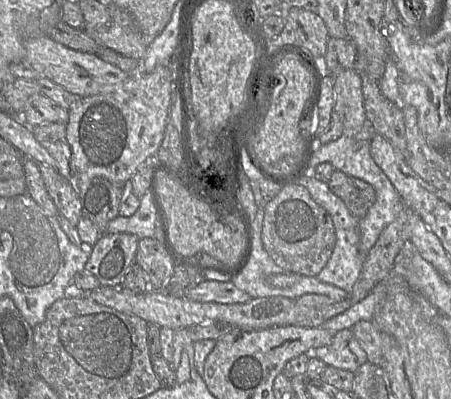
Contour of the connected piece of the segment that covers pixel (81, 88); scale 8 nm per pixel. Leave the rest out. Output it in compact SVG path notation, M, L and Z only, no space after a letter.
M48 36L31 37L23 42L26 61L42 73L43 77L80 97L106 94L114 91L114 85L123 82L129 74L102 60L93 53L81 52L55 42Z

